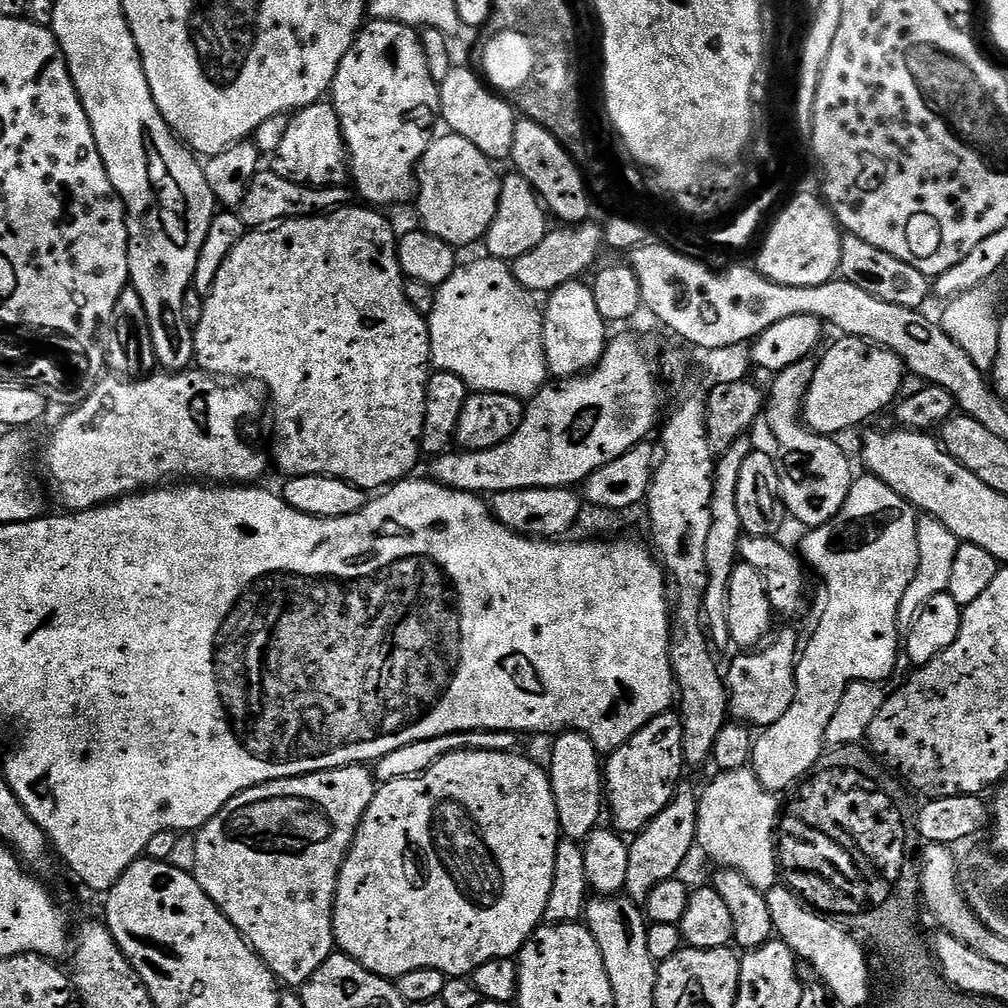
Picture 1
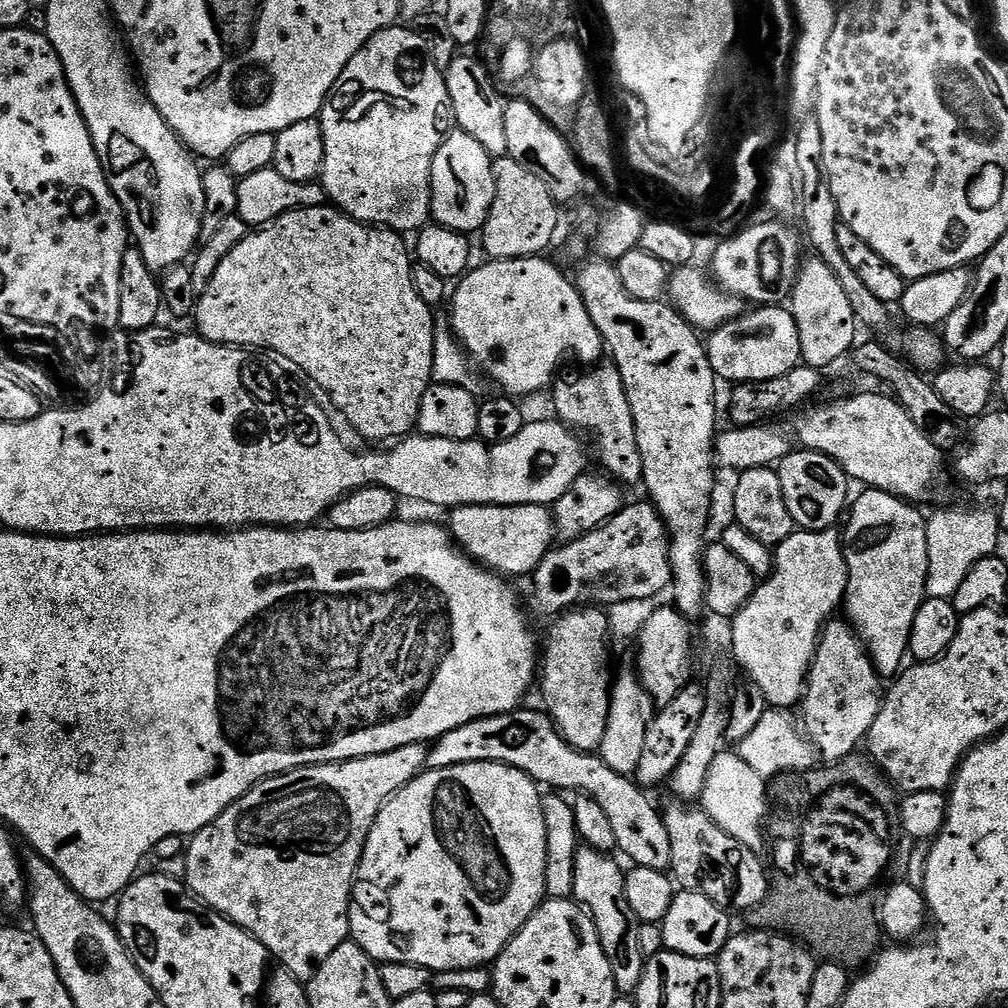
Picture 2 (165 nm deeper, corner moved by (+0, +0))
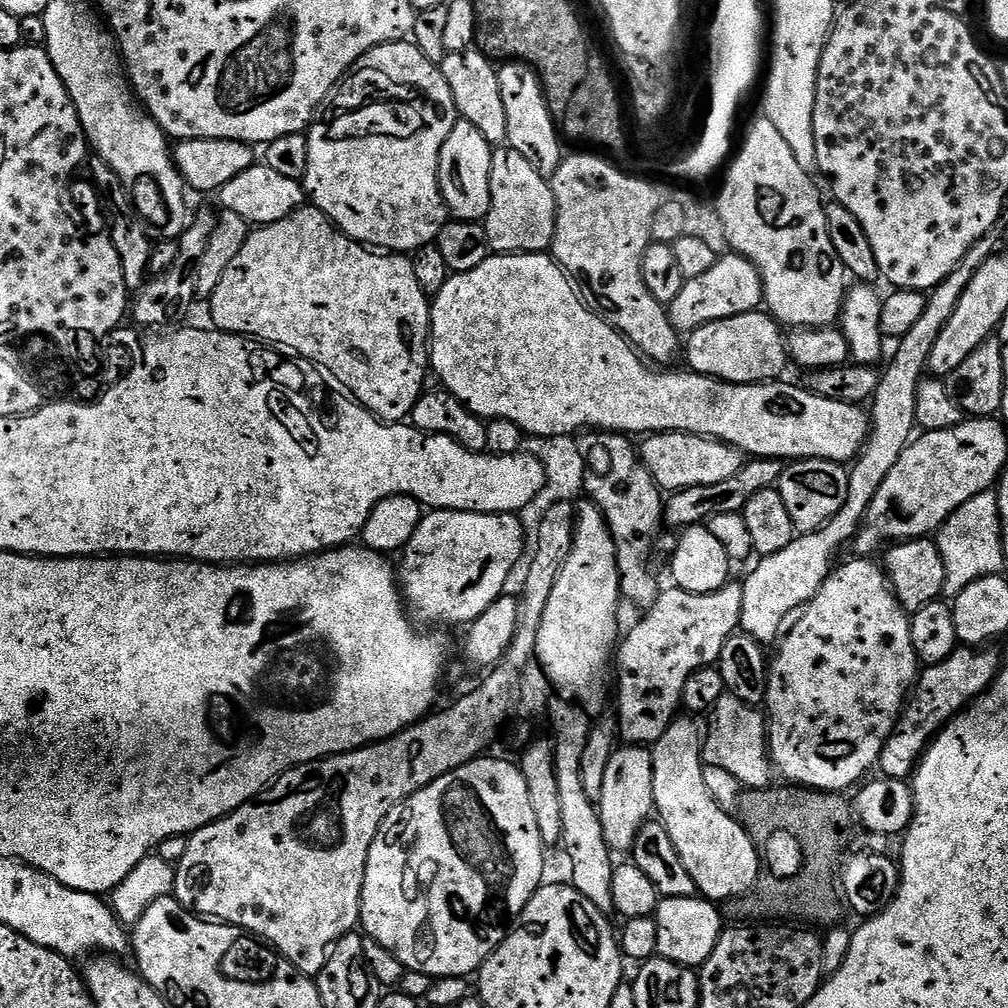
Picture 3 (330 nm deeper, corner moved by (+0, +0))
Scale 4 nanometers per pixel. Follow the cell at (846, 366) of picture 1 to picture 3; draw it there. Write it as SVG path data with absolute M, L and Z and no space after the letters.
M657 432L649 435L643 445L639 445L640 459L643 460L646 470L654 478L654 482L665 493L681 492L694 486L714 486L718 482L726 482L726 478L734 478L738 470L746 463L745 453L739 448L724 444L720 440L709 440L707 436L695 436L689 432Z

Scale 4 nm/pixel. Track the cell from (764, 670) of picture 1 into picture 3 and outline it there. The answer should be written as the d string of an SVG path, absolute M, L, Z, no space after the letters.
M1003 227L991 228L967 252L959 266L937 288L927 293L922 318L914 322L914 330L899 337L897 344L900 345L892 356L892 365L886 370L883 369L878 390L870 401L871 428L860 455L851 465L848 493L842 510L838 510L838 514L834 514L834 518L830 518L830 522L823 524L817 532L797 535L790 542L790 546L786 546L786 550L778 550L778 554L763 557L759 561L760 565L748 577L743 577L744 593L740 628L747 635L759 640L761 645L768 646L772 639L775 641L785 627L784 619L788 615L791 617L797 610L803 609L805 604L816 597L822 582L834 567L832 555L839 550L840 544L847 545L860 531L864 516L870 510L870 502L874 502L874 494L878 494L878 486L886 482L886 474L894 470L894 462L898 462L902 450L906 450L914 439L914 433L918 428L915 396L918 394L921 380L926 376L930 350L934 350L934 342L938 342L938 334L942 334L946 322L950 322L950 314L954 314L954 306L958 306L958 298L962 298L962 290L970 286L970 278L974 278L978 266L982 266L982 262L986 262L991 256L997 255L996 243L1001 243L1003 240Z

